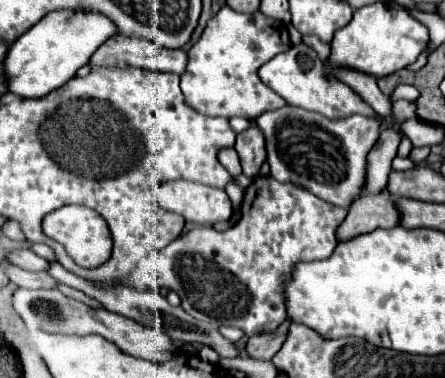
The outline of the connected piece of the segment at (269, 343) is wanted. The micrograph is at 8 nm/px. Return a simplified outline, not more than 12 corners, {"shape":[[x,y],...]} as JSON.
{"shape":[[286,318],[270,334],[248,340],[248,356],[272,360],[286,340],[292,320]]}

